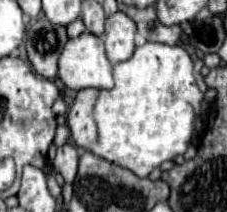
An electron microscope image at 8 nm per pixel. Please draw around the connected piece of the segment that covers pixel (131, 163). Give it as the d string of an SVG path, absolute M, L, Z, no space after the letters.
M156 42L138 46L130 60L112 64L112 82L112 88L84 88L76 94L74 104L68 110L68 128L78 148L124 166L140 178L146 178L162 162L174 160L188 150L204 96L194 78L192 58L182 46L166 46Z

